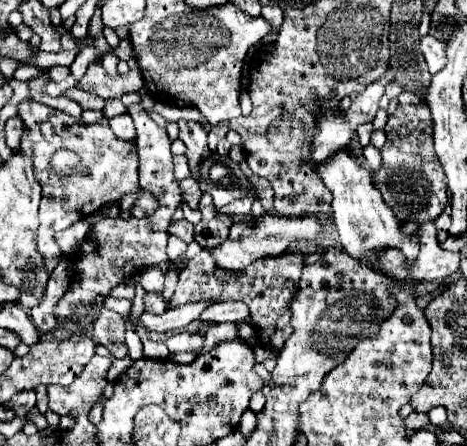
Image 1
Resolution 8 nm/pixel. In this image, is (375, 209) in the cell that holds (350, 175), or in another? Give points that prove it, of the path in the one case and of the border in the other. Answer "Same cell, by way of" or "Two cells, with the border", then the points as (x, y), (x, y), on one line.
Same cell, by way of (362, 195)

